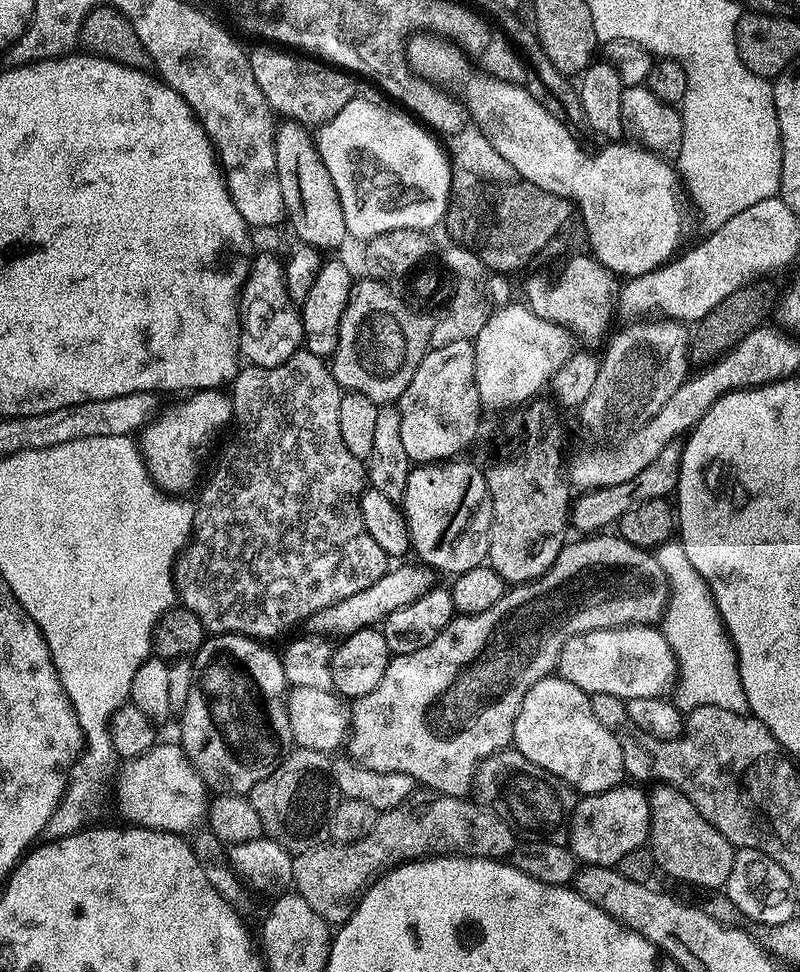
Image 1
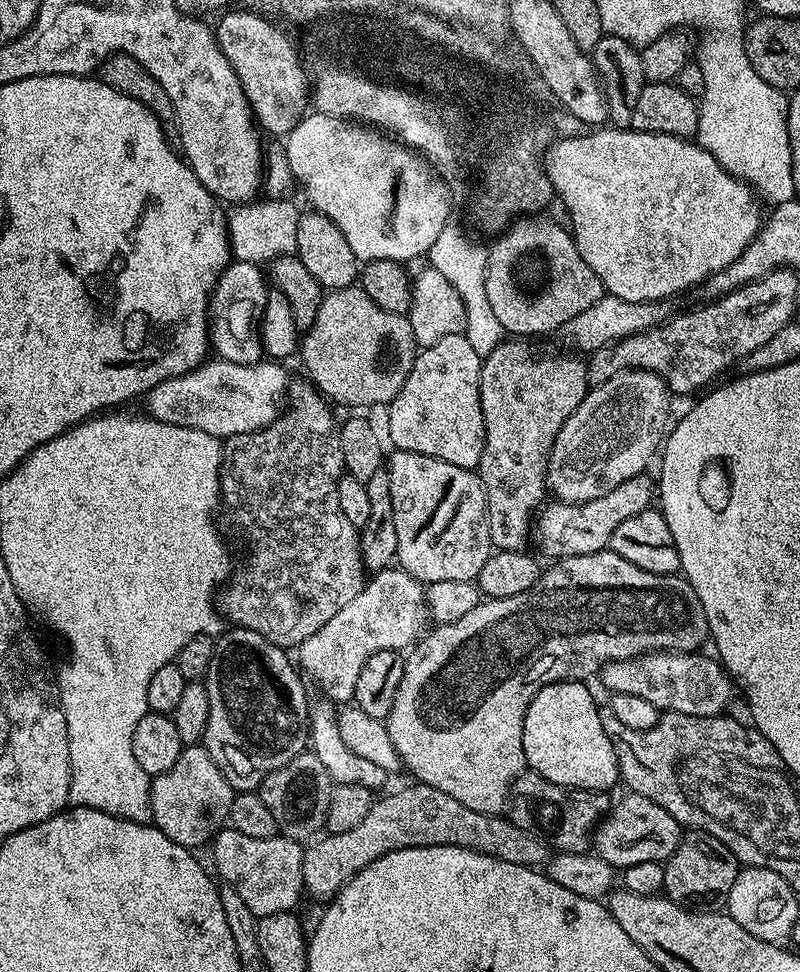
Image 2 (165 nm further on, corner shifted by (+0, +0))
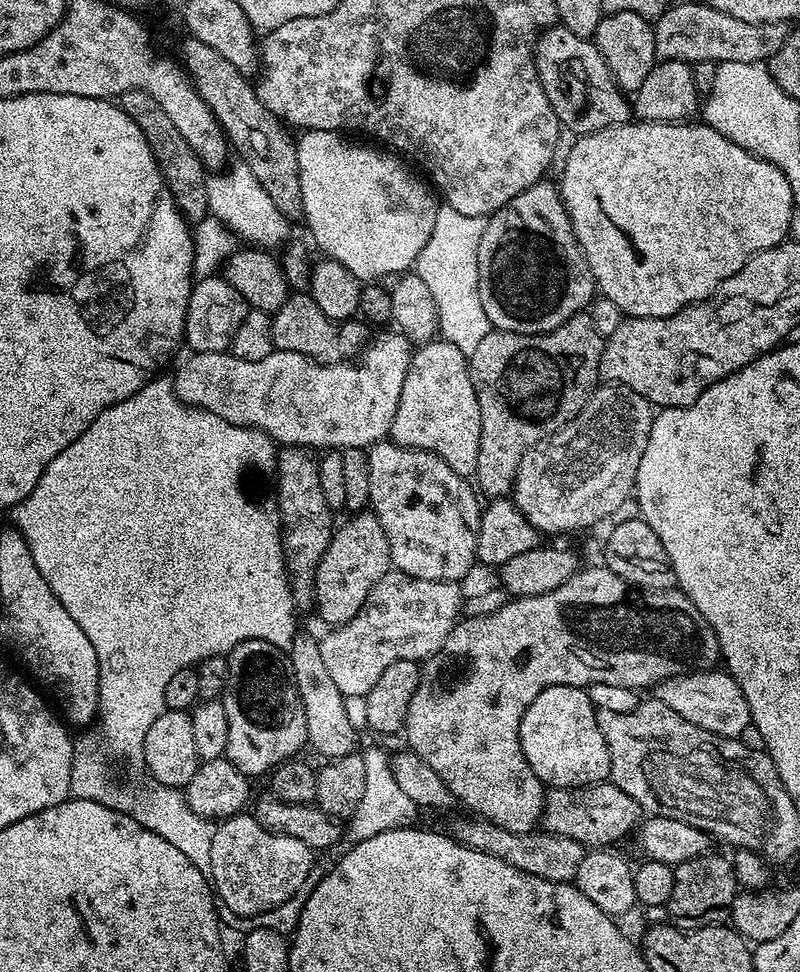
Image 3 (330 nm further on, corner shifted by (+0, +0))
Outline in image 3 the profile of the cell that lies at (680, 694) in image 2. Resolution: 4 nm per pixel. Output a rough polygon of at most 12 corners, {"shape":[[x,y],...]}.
{"shape":[[724,670],[661,680],[660,700],[686,722],[743,737],[750,706]]}

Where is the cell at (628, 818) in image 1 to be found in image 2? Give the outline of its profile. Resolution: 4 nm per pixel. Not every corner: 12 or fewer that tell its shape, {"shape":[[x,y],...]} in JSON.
{"shape":[[628,792],[594,829],[613,870],[664,862],[682,826],[658,802]]}

